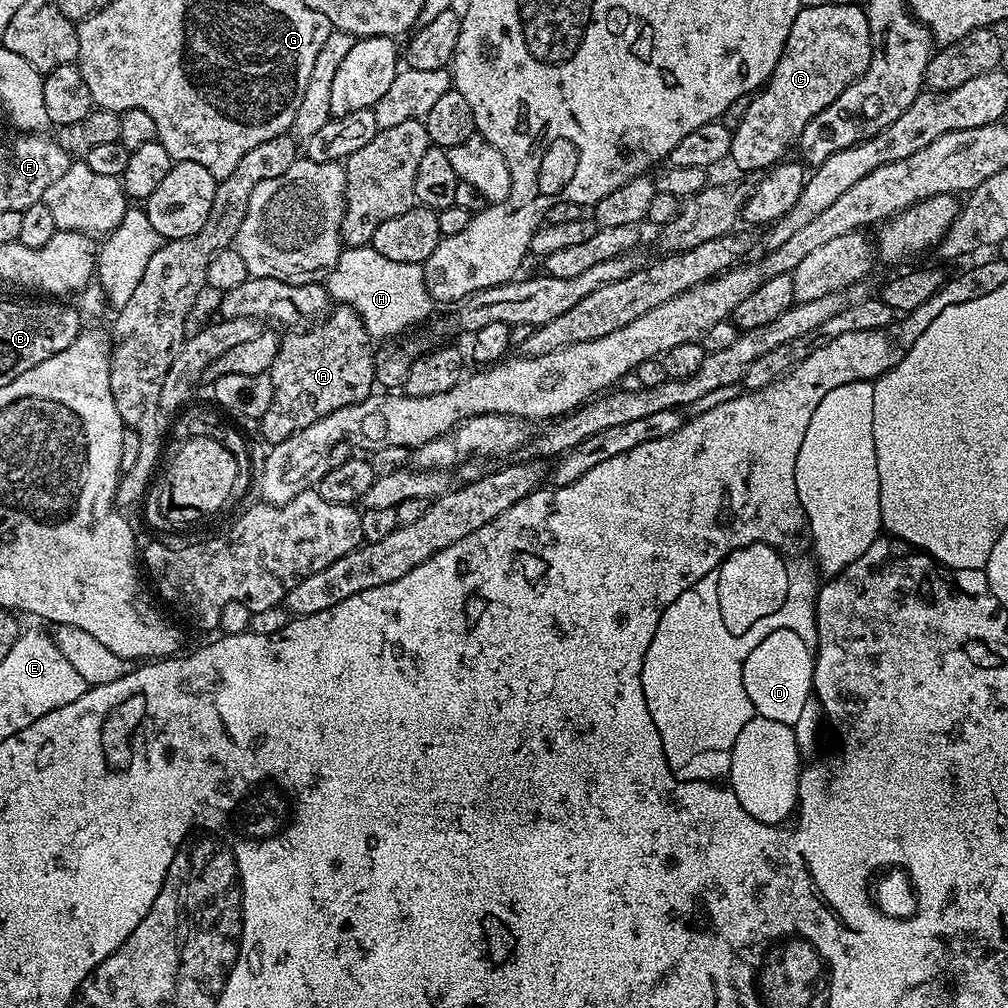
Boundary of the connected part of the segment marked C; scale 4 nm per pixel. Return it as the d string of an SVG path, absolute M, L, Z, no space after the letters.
M821 2L818 6L801 7L798 18L794 18L794 26L790 26L788 41L774 66L771 78L747 101L748 109L745 110L740 125L735 125L732 134L731 163L736 163L744 174L760 174L772 165L781 163L791 148L793 151L802 130L806 130L806 122L822 114L822 110L826 110L826 106L830 106L830 102L834 102L838 94L842 94L854 81L862 78L871 61L872 35L867 11L861 5L859 8L856 4Z

